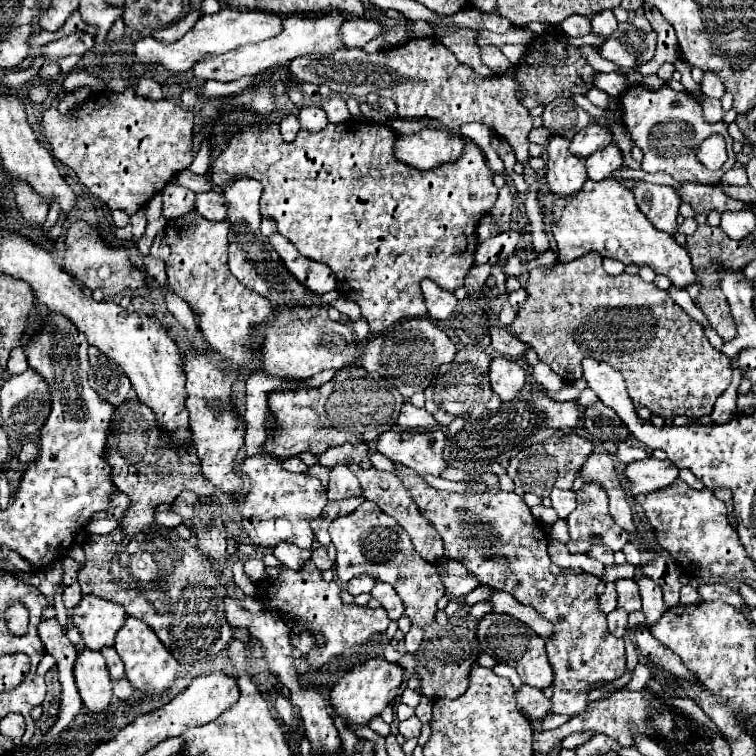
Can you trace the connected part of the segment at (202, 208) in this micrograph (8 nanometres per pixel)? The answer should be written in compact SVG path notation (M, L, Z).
M205 192L205 194L197 194L195 198L195 210L205 216L207 220L213 220L213 194L221 194L221 192Z

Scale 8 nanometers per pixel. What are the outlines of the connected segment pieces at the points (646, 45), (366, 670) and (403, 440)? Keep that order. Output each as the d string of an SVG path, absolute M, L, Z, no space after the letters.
M623 22L599 48L599 54L619 68L637 68L653 58L655 38L655 32L647 34L631 22Z
M385 658L367 660L365 664L355 666L351 672L347 672L331 688L331 708L339 718L345 720L347 726L351 728L367 726L369 720L379 716L385 710L385 706L397 696L401 680L403 680L403 668L399 664L391 664Z
M389 430L383 432L377 440L377 450L391 458L393 462L401 462L415 470L417 474L441 476L447 468L445 464L445 430L431 432L405 432L405 430Z

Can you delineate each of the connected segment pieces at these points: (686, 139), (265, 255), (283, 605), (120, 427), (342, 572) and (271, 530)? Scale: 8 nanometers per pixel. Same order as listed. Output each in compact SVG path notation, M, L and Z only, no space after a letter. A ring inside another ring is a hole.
M663 84L659 90L649 90L645 86L629 86L625 94L619 96L617 104L623 112L623 124L627 132L631 134L631 140L635 146L639 146L645 154L641 168L645 172L665 172L673 176L679 184L719 184L721 176L735 164L735 152L731 148L733 140L727 134L727 126L723 122L707 124L701 114L701 104L693 98L687 98L685 92L675 92L667 84ZM721 134L727 142L727 162L719 170L709 170L703 166L697 158L699 144L711 136Z
M239 178L233 184L223 188L223 194L227 200L227 212L229 212L227 220L231 222L231 228L229 228L229 268L241 284L259 292L261 296L271 300L271 304L275 304L275 306L289 304L289 302L297 300L297 296L299 298L301 296L315 298L317 296L315 292L309 292L297 278L291 276L291 272L285 268L285 264L281 264L281 258L277 256L275 248L261 234L261 230L259 230L261 190L263 190L263 186L253 178Z
M309 560L309 564L305 564L305 568L301 568L301 572L281 566L279 578L263 580L257 584L257 598L263 602L263 606L267 610L275 610L283 616L299 618L305 622L311 638L315 638L315 646L305 654L305 658L313 668L321 668L331 658L343 654L345 650L353 648L355 644L363 644L373 634L385 634L391 620L389 620L389 616L385 616L385 608L341 604L339 584L337 582L327 584L321 578L321 574L315 570L317 570L317 566L311 560ZM281 586L287 586L287 588L283 588L283 592L285 592L283 598L281 598L281 594L275 594L275 590L281 590ZM285 596L287 596L287 600L285 600ZM315 634L321 634L321 638L325 640L325 646L319 646Z
M127 400L115 410L107 440L107 460L113 468L113 484L129 496L131 504L117 530L105 536L89 536L83 544L87 562L79 572L81 594L95 594L123 604L129 616L153 628L179 664L193 664L221 654L233 638L223 610L225 586L219 582L211 562L191 542L181 540L177 532L153 520L155 506L177 498L185 489L214 497L215 487L203 480L197 456L177 454L157 428L155 414L139 400Z
M363 502L355 512L339 516L329 526L331 542L337 550L335 574L341 582L349 582L359 574L369 574L375 580L389 582L405 604L405 616L423 630L435 622L437 602L445 596L443 582L435 566L423 560L407 536L407 532L385 514L375 502Z
M247 456L239 464L239 472L245 478L245 482L249 482L249 492L245 494L243 504L241 504L241 512L243 512L241 526L249 534L253 544L273 548L279 542L293 542L299 548L311 548L313 546L313 530L309 524L323 512L323 506L327 504L327 490L321 488L321 482L317 478L309 476L307 472L295 474L295 472L283 470L281 462L273 456Z

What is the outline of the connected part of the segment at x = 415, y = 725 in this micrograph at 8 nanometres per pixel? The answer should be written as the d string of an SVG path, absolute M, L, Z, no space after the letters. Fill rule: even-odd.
M411 716L411 718L403 720L403 722L399 722L397 730L405 738L417 738L419 736L419 730L421 730L421 720L417 716Z

